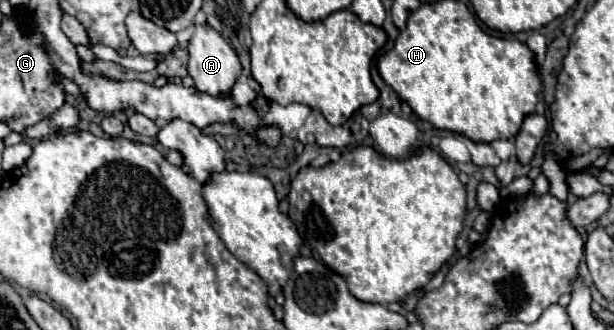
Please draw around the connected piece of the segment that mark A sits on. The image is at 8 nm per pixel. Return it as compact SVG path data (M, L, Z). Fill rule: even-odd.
M205 21L195 23L195 33L189 41L189 75L195 81L195 87L209 95L229 93L235 79L241 75L241 63L231 45Z

